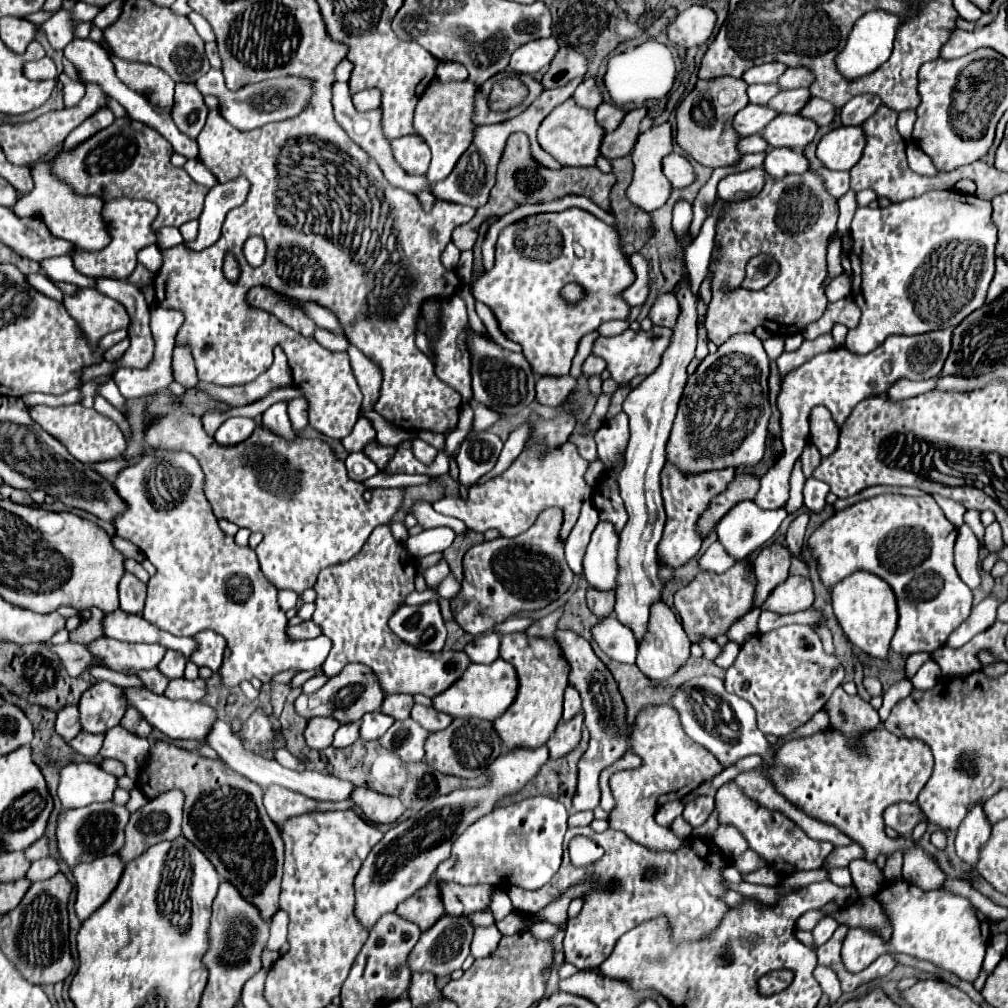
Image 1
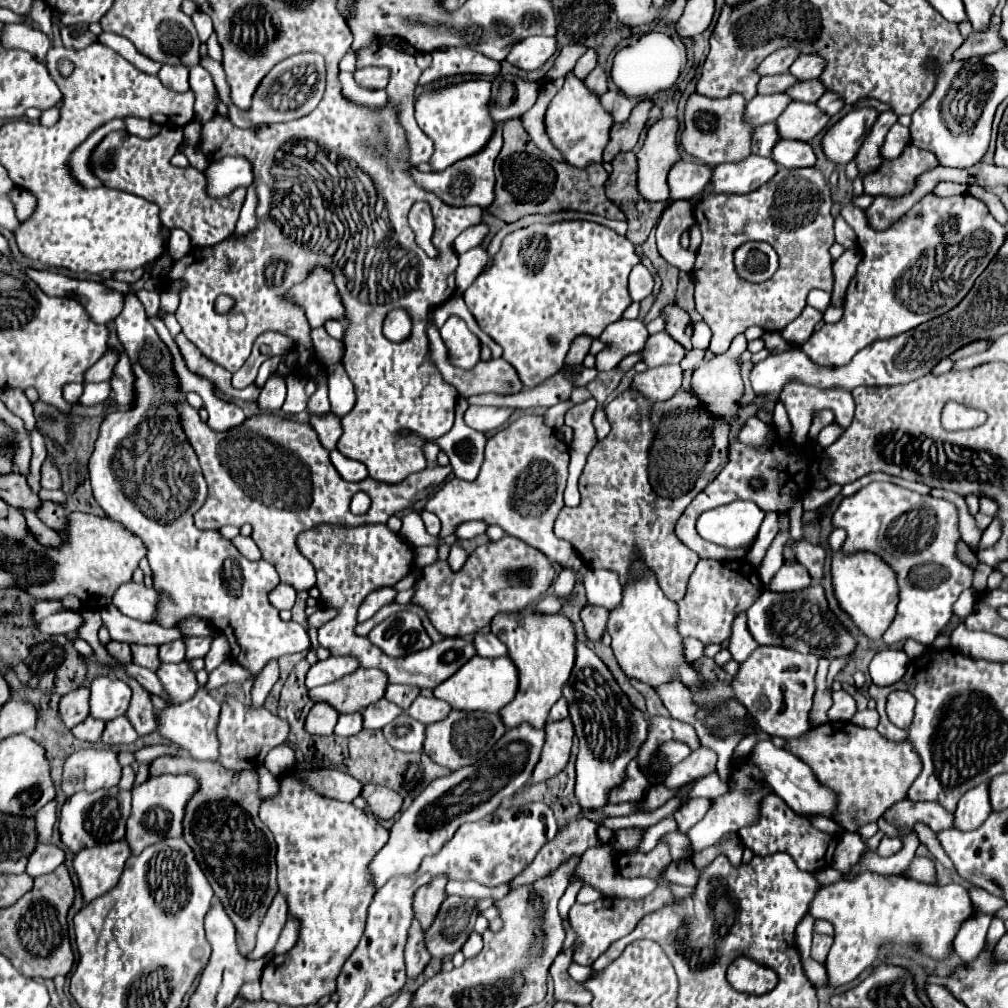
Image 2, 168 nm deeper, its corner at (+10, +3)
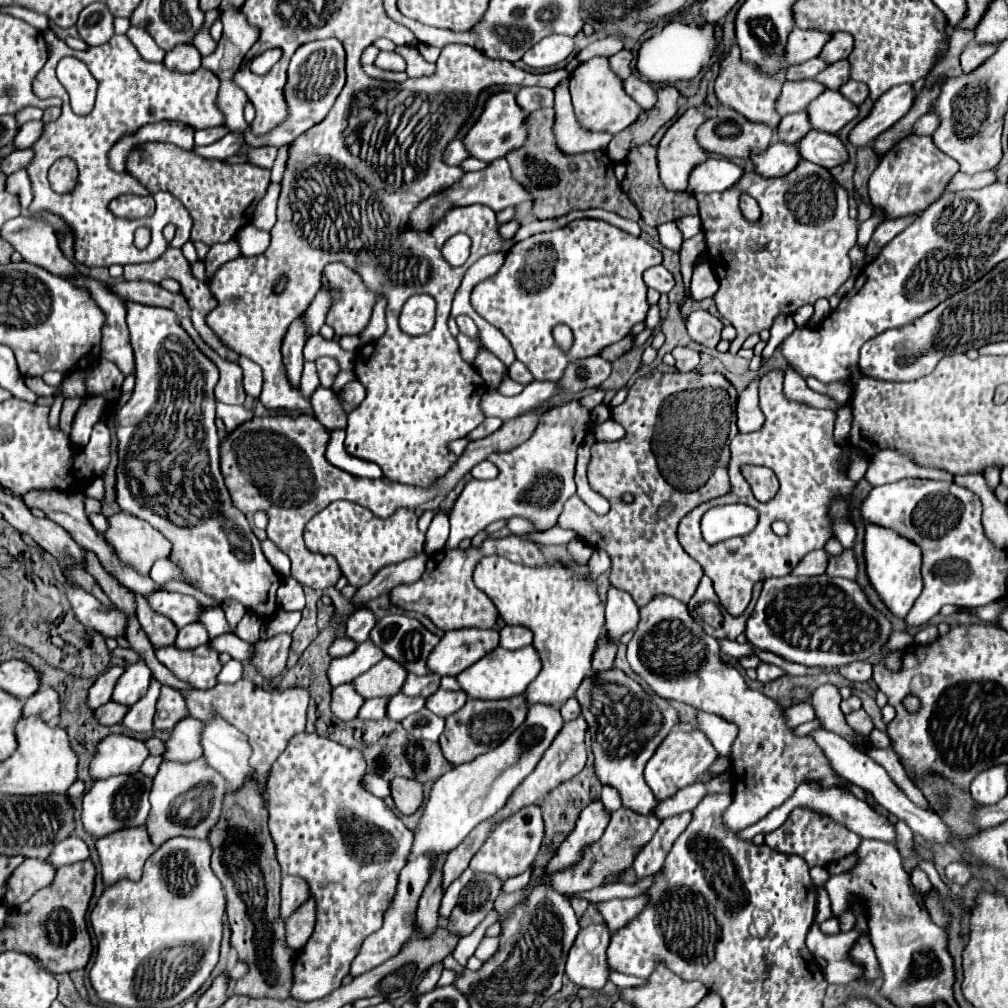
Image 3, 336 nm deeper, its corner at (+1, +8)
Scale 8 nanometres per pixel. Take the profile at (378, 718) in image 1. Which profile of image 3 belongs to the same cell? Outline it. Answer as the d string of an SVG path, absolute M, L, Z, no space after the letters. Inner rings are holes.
M398 693L394 697L390 697L388 703L388 717L394 721L402 721L404 717L420 711L426 705L424 697L408 697L404 693Z

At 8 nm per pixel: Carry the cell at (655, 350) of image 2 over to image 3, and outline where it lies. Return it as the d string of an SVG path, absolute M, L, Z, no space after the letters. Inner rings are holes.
M676 347L672 351L674 359L676 359L676 369L686 373L686 371L694 371L700 365L700 353L690 349L690 347Z

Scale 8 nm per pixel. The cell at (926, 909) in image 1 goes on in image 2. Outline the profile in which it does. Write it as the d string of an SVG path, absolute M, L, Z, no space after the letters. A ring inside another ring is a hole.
M861 872L857 880L841 880L817 892L809 914L829 920L835 928L835 942L827 954L829 986L843 986L871 966L881 948L901 944L915 948L933 960L947 960L953 954L953 940L963 922L973 914L969 894L959 884L921 884L905 876L881 876Z

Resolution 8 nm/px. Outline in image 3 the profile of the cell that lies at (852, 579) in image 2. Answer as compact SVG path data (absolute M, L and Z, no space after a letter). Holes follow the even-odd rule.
M866 525L866 539L864 539L864 555L866 555L866 571L870 577L870 583L886 603L886 607L896 617L906 617L912 609L914 601L922 593L922 553L920 549L900 533L880 527L880 525Z

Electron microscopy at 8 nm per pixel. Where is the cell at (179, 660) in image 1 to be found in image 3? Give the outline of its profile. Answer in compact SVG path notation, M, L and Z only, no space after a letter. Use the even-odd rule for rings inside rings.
M190 623L178 631L176 647L178 649L196 649L200 645L206 645L210 641L208 631L202 623Z

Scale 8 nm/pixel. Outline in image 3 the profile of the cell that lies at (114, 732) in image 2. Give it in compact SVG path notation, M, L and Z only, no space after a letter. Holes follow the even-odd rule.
M152 681L148 693L128 709L126 717L124 717L124 725L130 729L130 731L138 731L138 733L148 733L152 731L152 721L154 721L154 713L156 713L156 701L160 697L160 683L158 681Z

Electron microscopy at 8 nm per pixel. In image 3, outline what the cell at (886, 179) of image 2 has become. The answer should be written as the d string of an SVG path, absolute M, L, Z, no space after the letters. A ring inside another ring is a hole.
M908 135L882 157L868 181L868 195L874 209L882 209L886 219L918 215L928 209L946 191L950 179L958 173L958 163L942 153L930 135Z

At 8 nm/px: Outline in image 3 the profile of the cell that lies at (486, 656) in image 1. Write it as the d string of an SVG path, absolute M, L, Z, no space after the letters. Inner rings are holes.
M506 625L500 631L500 647L504 649L520 649L532 643L532 633L530 629L522 627L522 625Z

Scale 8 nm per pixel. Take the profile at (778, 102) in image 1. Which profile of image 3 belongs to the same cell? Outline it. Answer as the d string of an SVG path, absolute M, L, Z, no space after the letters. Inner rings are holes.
M842 59L842 61L836 61L836 63L828 65L816 77L816 81L822 81L832 91L838 91L840 85L846 83L848 79L850 79L850 63L848 63L848 59Z

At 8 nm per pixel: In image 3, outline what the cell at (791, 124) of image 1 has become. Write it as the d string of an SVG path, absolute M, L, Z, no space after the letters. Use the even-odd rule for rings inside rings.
M828 89L826 93L822 93L822 97L810 103L808 115L810 115L812 129L838 133L846 123L850 123L858 115L858 105L846 101L838 91Z

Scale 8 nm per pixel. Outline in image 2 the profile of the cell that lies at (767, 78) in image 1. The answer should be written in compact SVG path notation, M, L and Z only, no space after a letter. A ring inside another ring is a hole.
M781 48L775 50L773 54L769 54L757 68L759 76L767 76L767 74L783 74L789 70L789 66L795 62L795 58L799 56L799 50L795 48Z

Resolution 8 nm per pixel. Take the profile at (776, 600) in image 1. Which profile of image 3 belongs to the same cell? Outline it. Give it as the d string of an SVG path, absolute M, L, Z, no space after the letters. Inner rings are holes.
M822 549L822 551L812 551L808 553L796 567L794 567L794 575L822 575L826 573L826 565L828 565L830 555Z

